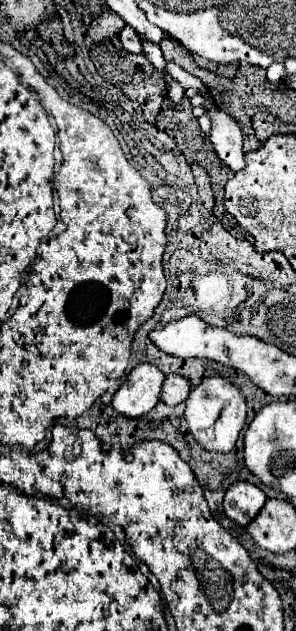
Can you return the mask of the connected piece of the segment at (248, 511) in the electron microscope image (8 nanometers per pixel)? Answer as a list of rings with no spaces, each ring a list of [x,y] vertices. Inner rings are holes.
[[[236,481],[226,489],[224,495],[224,513],[240,527],[246,527],[258,511],[264,507],[266,495],[262,489],[252,485],[250,481]]]

